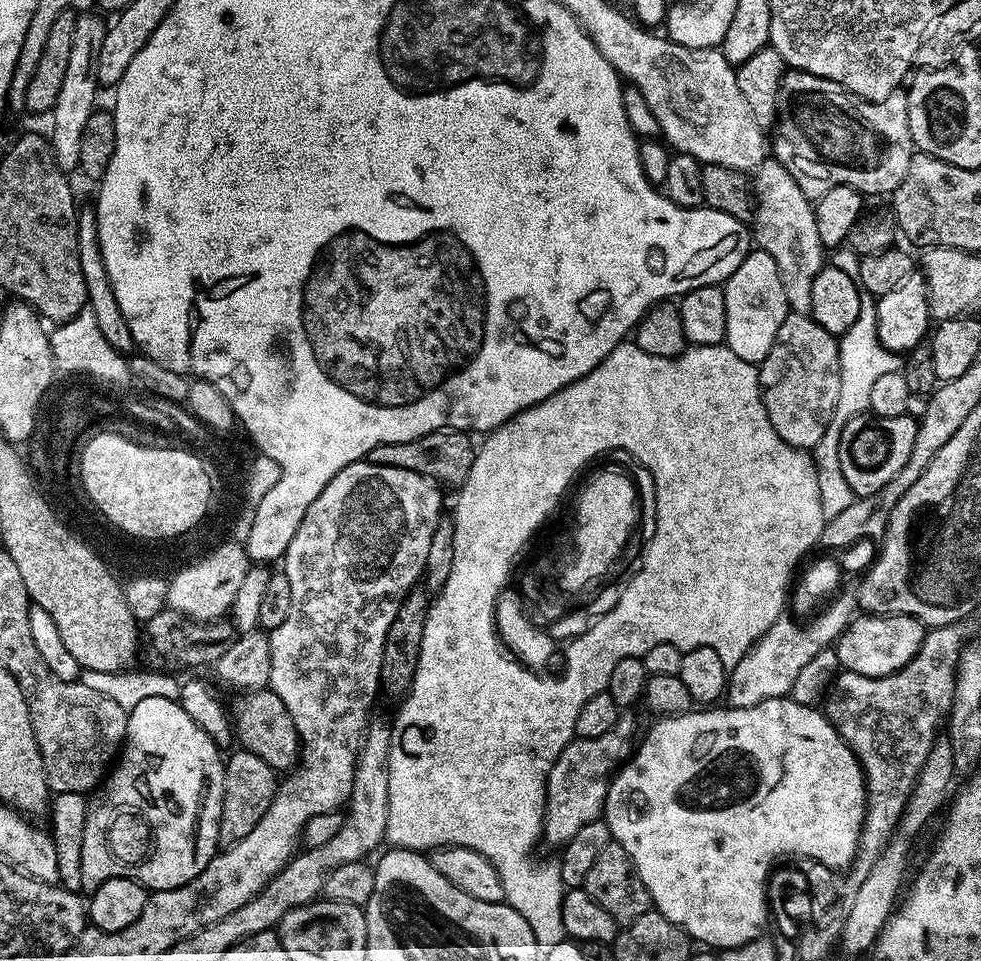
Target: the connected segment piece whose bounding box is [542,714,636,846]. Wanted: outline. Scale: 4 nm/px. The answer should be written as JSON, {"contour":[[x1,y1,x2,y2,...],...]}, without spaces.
{"contour":[[622,714,618,718,618,722,614,722,614,726,610,730,606,730,606,734,602,734,600,738,590,738,589,740,574,738,565,746,562,754,558,754,554,766,548,771,548,781,546,782,544,830,542,833,542,840,545,845,548,843,563,846,567,840,574,838,574,834,578,834,578,830,582,830,582,826,586,826,586,822,594,822,601,819,604,803,606,802,606,794,609,786,612,785,612,777,616,775,620,765,634,751,632,735,636,732,636,720,628,715,632,714]]}

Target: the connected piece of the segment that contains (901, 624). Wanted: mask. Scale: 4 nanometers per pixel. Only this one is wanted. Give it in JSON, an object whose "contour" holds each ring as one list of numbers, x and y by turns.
{"contour":[[860,614,849,624,834,647,843,671,878,678,902,670,902,666,906,666,906,662,910,662,910,658,918,654,924,641,925,631,926,626,922,621,915,620,912,616]]}

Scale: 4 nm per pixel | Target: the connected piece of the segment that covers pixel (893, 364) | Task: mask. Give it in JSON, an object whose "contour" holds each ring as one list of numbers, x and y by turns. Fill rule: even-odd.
{"contour":[[864,294,860,298,858,319,850,330,839,337,840,342,840,389,838,390,838,406,834,406,834,414,828,423,826,434,822,434,822,442,814,449,816,473,818,474,818,499,822,501,824,517,834,516,846,510,854,499,850,490,850,482,846,482,846,474,842,474,842,461,838,459,840,435,846,422,855,416,863,416,869,411,868,399,870,386,882,378,882,374,901,371,902,360,899,355,882,346,876,329,876,300]]}

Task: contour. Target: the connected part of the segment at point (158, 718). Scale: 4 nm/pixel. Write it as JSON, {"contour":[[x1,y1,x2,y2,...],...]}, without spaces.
{"contour":[[142,698,128,712,128,734,124,737,122,751,111,769,110,775,95,789,88,805,88,817,86,818,86,834,82,838,82,889,91,890,97,888,102,882,106,882,115,876,125,876,131,880,137,880,149,890,159,888,177,888,202,874,212,857,218,851,220,839,218,838,218,822,222,814,222,782,224,781,224,760,221,749,198,726,198,722,190,719,190,714,182,710,182,706,175,699,166,698]]}

